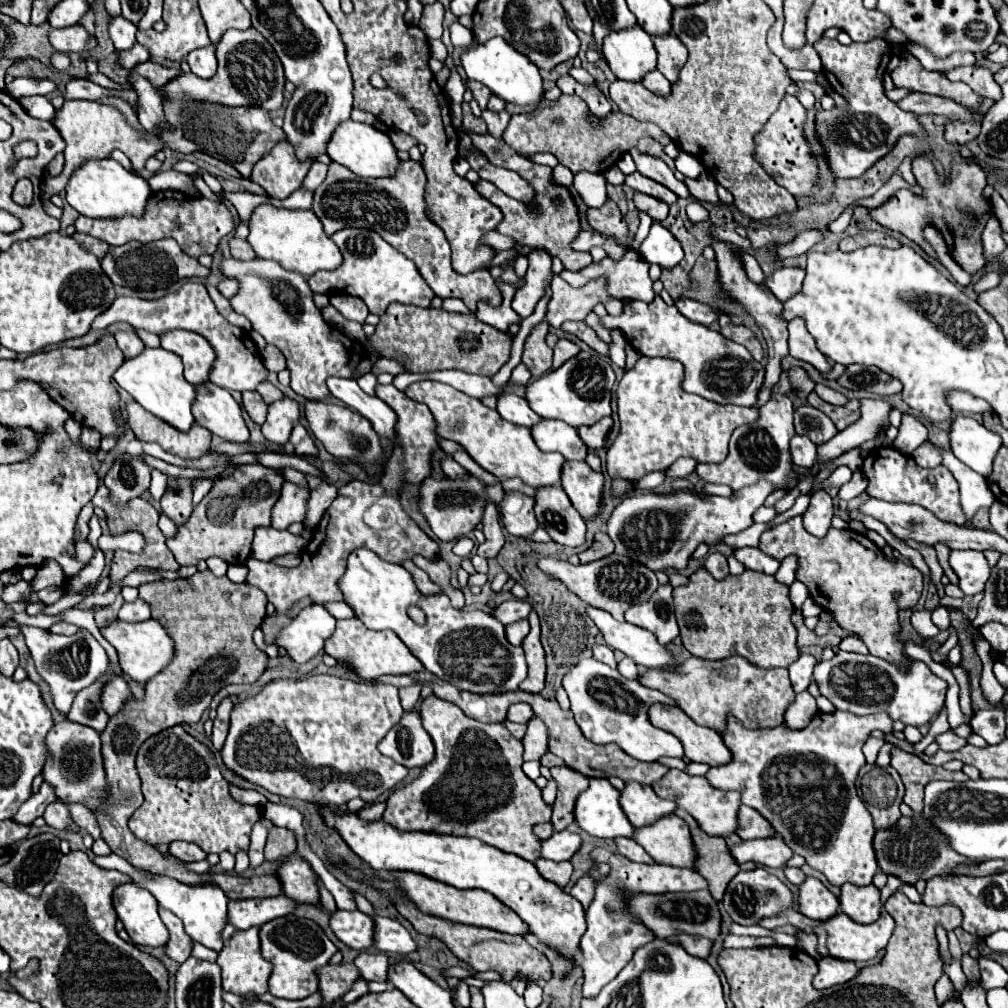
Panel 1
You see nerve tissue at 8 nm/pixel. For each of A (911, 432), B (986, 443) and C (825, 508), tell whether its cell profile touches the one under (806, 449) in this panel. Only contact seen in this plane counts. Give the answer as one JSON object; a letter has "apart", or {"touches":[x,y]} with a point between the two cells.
{"A":"apart","B":"apart","C":"apart"}

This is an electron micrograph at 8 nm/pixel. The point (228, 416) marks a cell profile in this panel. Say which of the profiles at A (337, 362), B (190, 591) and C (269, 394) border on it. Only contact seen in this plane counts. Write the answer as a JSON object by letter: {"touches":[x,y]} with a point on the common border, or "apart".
{"A":"apart","B":"apart","C":"apart"}

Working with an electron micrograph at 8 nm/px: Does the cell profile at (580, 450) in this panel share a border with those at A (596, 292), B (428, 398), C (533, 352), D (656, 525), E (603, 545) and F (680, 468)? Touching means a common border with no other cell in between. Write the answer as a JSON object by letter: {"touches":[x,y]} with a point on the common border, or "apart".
{"A":"apart","B":{"touches":[543,450]},"C":"apart","D":"apart","E":"apart","F":"apart"}

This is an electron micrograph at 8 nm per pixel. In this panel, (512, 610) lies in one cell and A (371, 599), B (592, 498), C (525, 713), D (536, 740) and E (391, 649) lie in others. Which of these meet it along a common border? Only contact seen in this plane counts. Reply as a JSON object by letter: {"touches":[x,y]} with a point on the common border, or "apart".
{"A":{"touches":[496,618]},"B":"apart","C":"apart","D":"apart","E":"apart"}

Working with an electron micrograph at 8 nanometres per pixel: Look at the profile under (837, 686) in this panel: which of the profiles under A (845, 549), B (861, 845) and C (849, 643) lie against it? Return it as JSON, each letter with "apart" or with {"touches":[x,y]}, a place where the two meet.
{"A":{"touches":[883,658]},"B":{"touches":[866,714]},"C":{"touches":[854,652]}}

